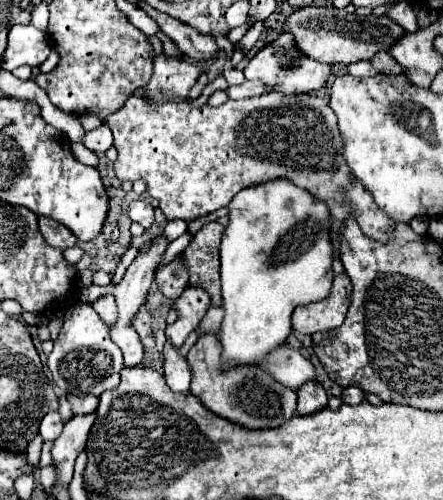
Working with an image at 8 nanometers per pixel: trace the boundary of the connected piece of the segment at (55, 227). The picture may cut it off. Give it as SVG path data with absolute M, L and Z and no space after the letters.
M41 216L39 218L39 230L41 230L45 242L49 246L53 246L53 248L61 248L63 250L63 248L69 248L69 246L77 244L75 234L69 228L65 228L63 224L55 222L55 220L49 220L49 218Z

